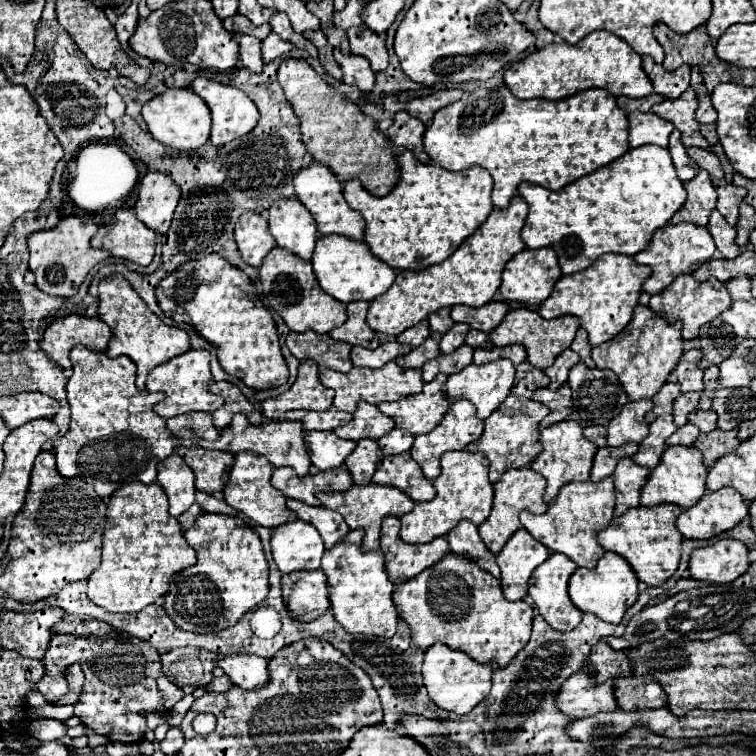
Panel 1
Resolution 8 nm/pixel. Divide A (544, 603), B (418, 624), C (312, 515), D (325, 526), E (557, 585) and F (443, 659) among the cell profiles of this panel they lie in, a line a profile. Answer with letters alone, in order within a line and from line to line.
A E
B
C D
F

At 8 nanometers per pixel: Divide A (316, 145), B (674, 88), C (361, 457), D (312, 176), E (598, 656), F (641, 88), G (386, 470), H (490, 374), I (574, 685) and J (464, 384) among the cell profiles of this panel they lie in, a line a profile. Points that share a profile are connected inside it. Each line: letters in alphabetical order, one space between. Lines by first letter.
A
B
C
D
E
F
G
H J
I

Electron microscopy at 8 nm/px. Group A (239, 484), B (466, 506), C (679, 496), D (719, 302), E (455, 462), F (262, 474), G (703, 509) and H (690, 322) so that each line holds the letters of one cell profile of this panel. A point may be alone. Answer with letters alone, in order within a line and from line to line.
A F
B E
C
D H
G

